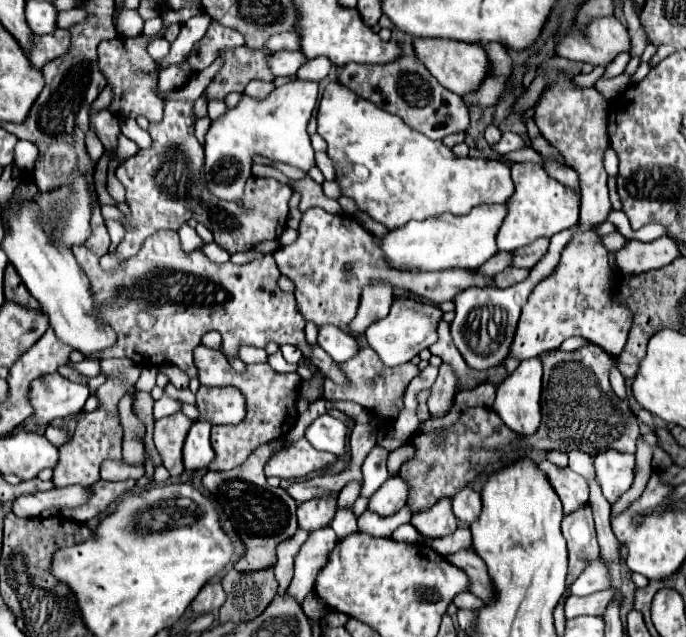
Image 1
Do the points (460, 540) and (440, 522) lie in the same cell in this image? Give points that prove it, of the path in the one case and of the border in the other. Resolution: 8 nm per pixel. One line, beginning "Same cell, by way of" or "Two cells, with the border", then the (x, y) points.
Two cells, with the border (421, 537), (427, 539), (438, 539), (449, 536), (457, 530), (458, 524)

